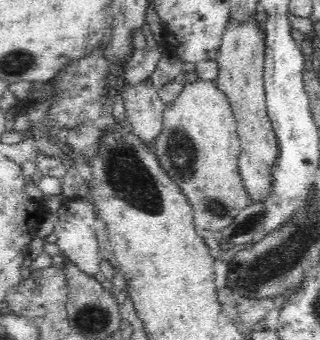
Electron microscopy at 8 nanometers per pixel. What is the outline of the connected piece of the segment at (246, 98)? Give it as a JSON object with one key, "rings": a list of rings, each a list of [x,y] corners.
{"rings":[[[230,18],[226,32],[223,34],[222,44],[217,56],[219,71],[214,80],[217,87],[228,97],[240,143],[239,173],[243,178],[244,187],[248,191],[251,203],[261,203],[272,193],[273,168],[280,158],[280,146],[274,127],[267,113],[265,98],[265,35],[256,22],[238,23]]]}

